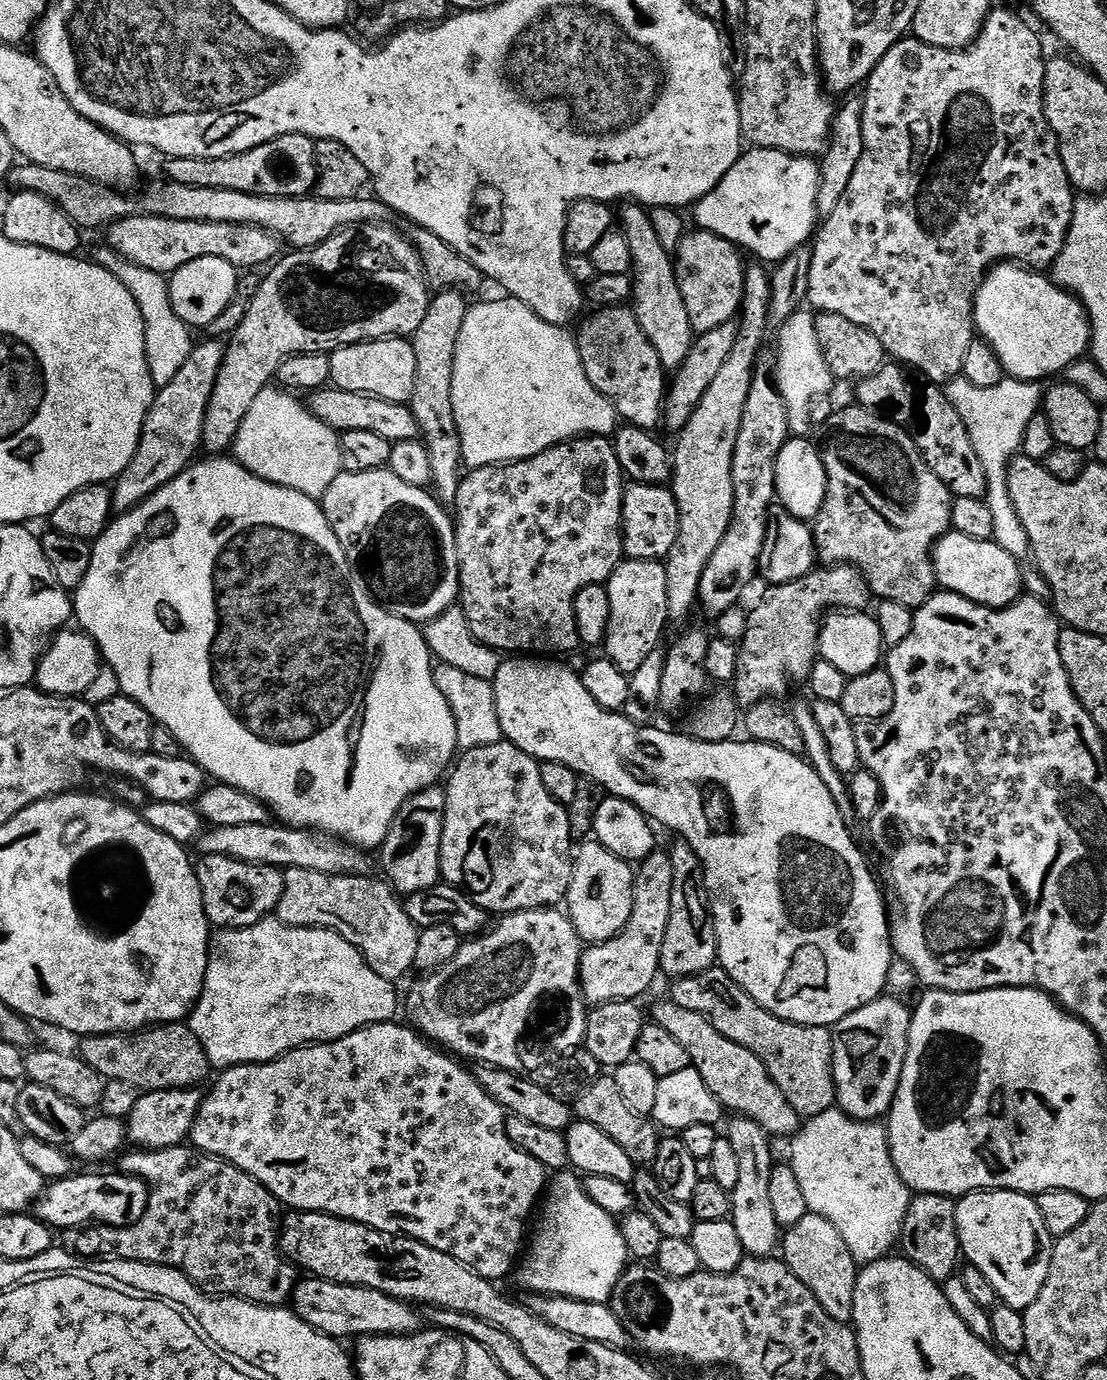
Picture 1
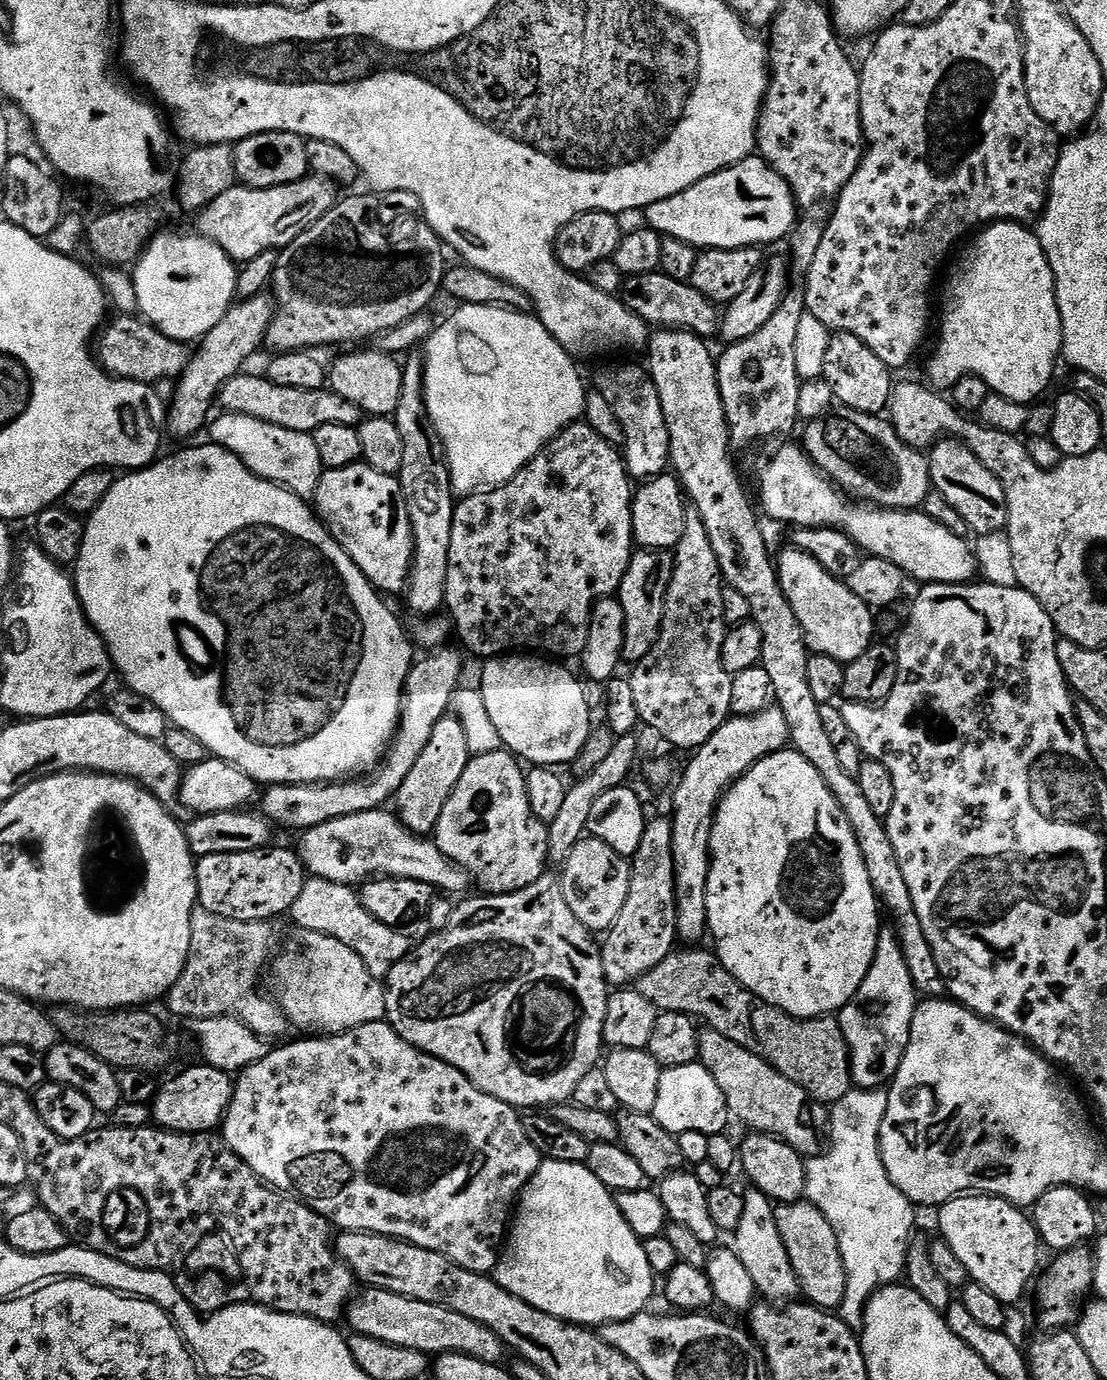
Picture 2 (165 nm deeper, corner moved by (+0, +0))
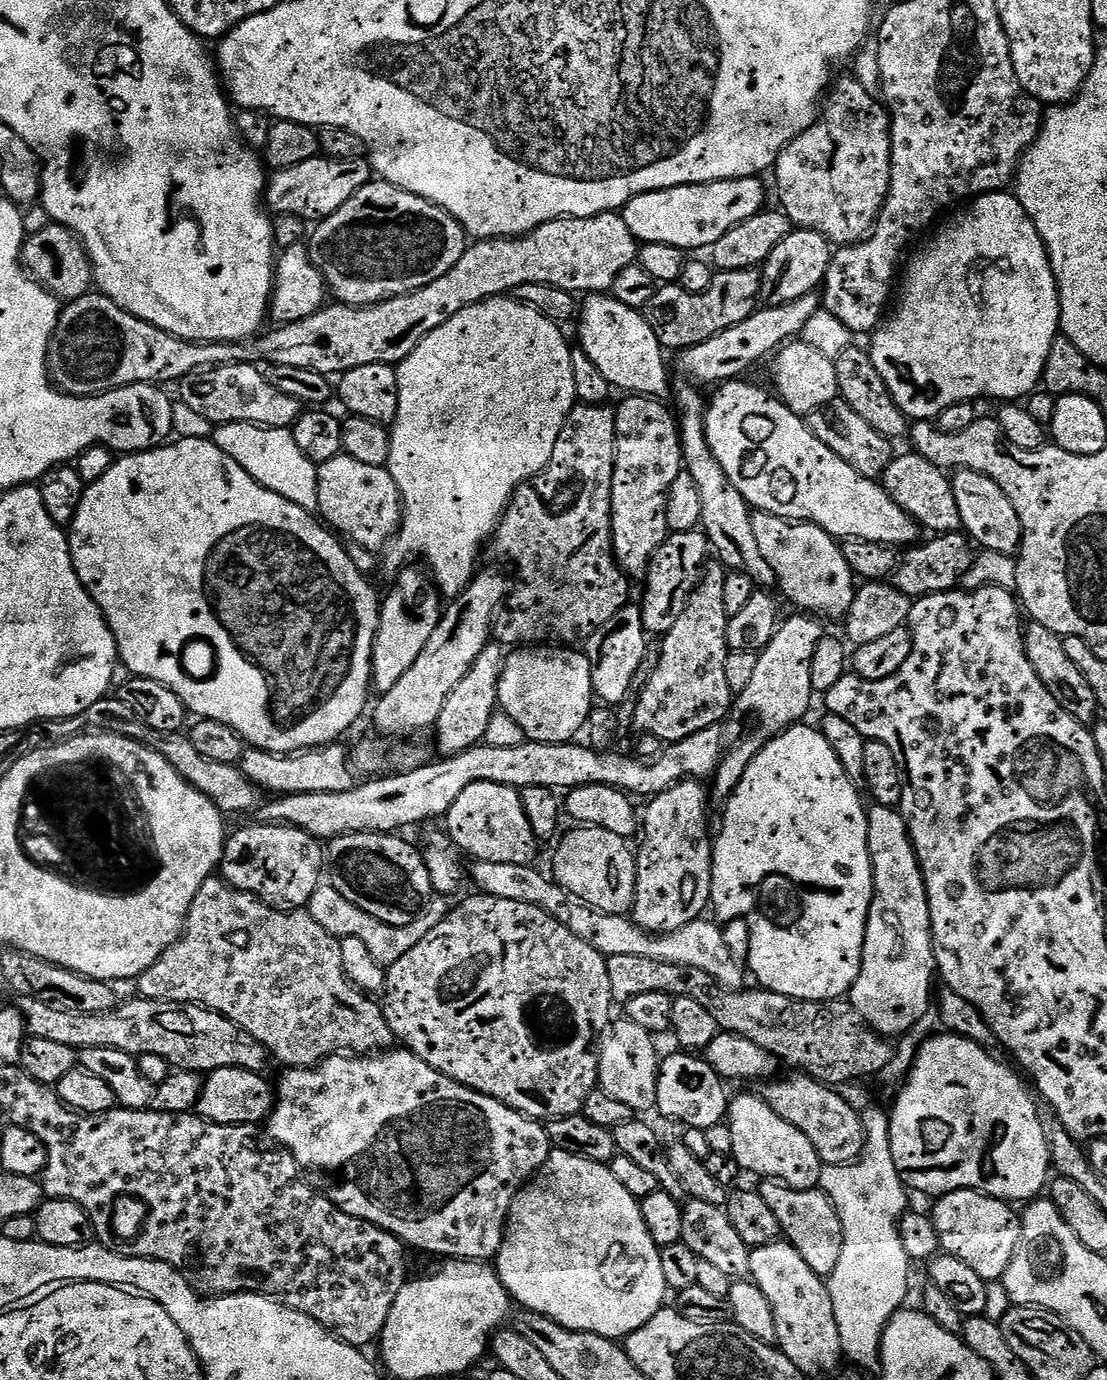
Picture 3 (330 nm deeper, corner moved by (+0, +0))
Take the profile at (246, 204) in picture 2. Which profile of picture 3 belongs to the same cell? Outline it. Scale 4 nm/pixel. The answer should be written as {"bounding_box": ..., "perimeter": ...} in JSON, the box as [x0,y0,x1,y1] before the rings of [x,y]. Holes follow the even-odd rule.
{"bounding_box":[266,154,373,222],"perimeter":[[[316,154],[298,166],[279,169],[266,188],[267,211],[277,217],[296,216],[305,222],[316,222],[334,214],[342,205],[350,202],[350,198],[354,198],[354,194],[362,190],[362,186],[366,186],[373,179],[372,165],[367,159],[356,159],[329,158]]]}

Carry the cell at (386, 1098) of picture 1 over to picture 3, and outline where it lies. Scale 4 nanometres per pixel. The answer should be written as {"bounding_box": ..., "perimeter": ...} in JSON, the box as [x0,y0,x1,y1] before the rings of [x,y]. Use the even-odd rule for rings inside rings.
{"bounding_box":[266,1050,550,1262],"perimeter":[[[407,1050],[399,1051],[389,1051],[375,1058],[368,1054],[361,1055],[359,1058],[341,1054],[329,1056],[327,1060],[322,1060],[311,1068],[288,1068],[285,1076],[280,1080],[280,1090],[278,1086],[278,1095],[266,1121],[268,1132],[277,1140],[275,1143],[295,1159],[303,1171],[305,1168],[312,1175],[311,1183],[323,1189],[329,1202],[346,1214],[365,1220],[367,1224],[373,1224],[375,1228],[396,1236],[409,1249],[417,1248],[420,1252],[429,1252],[432,1256],[440,1256],[439,1258],[477,1262],[495,1261],[498,1250],[502,1246],[504,1221],[508,1219],[512,1200],[548,1161],[550,1145],[545,1125],[529,1120],[521,1112],[507,1108],[505,1104],[494,1098],[483,1096],[481,1092],[462,1086],[458,1081],[444,1076],[426,1062],[422,1062],[422,1058],[418,1058],[414,1053]]]}

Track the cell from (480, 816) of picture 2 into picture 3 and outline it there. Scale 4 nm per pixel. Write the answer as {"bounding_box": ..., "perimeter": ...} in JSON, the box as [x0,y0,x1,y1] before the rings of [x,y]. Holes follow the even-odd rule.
{"bounding_box":[446,782,530,864],"perimeter":[[[474,782],[458,794],[446,817],[446,835],[457,849],[473,861],[528,864],[530,833],[520,805],[520,792],[494,782]]]}

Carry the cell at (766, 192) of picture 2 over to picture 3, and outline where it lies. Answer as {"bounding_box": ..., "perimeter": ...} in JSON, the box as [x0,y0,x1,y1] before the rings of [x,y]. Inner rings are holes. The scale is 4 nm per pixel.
{"bounding_box":[622,176,766,250],"perimeter":[[[747,176],[746,178],[738,178],[737,180],[719,180],[718,182],[710,182],[709,184],[687,184],[686,186],[678,186],[677,188],[647,192],[641,196],[635,196],[632,201],[625,204],[622,209],[622,215],[626,226],[630,230],[630,234],[640,244],[665,244],[666,246],[674,246],[675,248],[685,250],[691,250],[691,248],[704,248],[704,250],[708,250],[711,249],[714,242],[718,242],[718,238],[722,238],[722,234],[726,234],[726,230],[730,230],[734,226],[746,222],[746,218],[754,218],[759,212],[765,211],[766,204],[764,204],[764,184],[762,181],[763,179]]]}

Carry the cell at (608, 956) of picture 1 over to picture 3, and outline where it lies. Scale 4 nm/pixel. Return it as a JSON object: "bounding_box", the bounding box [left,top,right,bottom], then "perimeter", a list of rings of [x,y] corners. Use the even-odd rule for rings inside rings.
{"bounding_box":[630,779,713,934],"perimeter":[[[695,779],[684,780],[670,790],[651,797],[648,809],[642,812],[642,835],[640,849],[635,849],[636,889],[632,895],[630,920],[642,931],[649,934],[665,934],[682,930],[690,922],[701,919],[700,912],[709,903],[712,895],[712,846],[713,837],[708,836],[708,820],[704,817],[704,807],[710,804],[710,796],[705,785]]]}

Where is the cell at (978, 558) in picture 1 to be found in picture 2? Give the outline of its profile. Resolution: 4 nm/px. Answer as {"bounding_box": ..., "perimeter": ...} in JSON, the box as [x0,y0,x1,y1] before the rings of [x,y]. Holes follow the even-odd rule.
{"bounding_box":[759,444,978,584],"perimeter":[[[788,444],[785,446],[785,448],[778,449],[777,452],[773,454],[772,460],[766,461],[765,464],[761,466],[761,468],[760,468],[760,504],[759,504],[759,507],[762,509],[762,512],[763,512],[762,507],[764,507],[765,514],[768,515],[770,519],[777,520],[777,522],[780,524],[792,524],[791,526],[795,526],[796,528],[836,528],[840,532],[846,533],[847,536],[849,536],[849,538],[851,538],[851,540],[856,545],[858,545],[861,550],[863,550],[865,553],[867,553],[868,556],[877,556],[878,558],[886,558],[890,562],[894,562],[894,566],[898,566],[899,568],[901,568],[904,572],[905,577],[912,579],[912,576],[913,576],[914,579],[920,580],[919,582],[923,582],[924,584],[967,584],[967,583],[969,583],[969,581],[971,581],[973,579],[973,577],[975,577],[977,575],[977,572],[978,572],[978,565],[976,563],[976,557],[974,555],[973,549],[970,547],[970,544],[967,544],[969,541],[967,539],[965,539],[965,537],[955,536],[955,534],[953,534],[950,530],[946,530],[946,526],[942,526],[938,522],[934,522],[934,518],[930,518],[925,512],[923,512],[923,510],[889,510],[887,508],[881,508],[879,506],[857,506],[855,503],[853,503],[853,501],[851,499],[849,499],[849,497],[845,496],[844,493],[841,492],[839,488],[835,487],[833,485],[832,481],[829,480],[828,477],[825,476],[824,473],[821,472],[820,469],[817,468],[816,465],[813,464],[811,460],[809,460],[808,454],[807,454],[807,452],[804,451],[803,447],[800,447],[797,445],[795,448],[794,445]]]}

